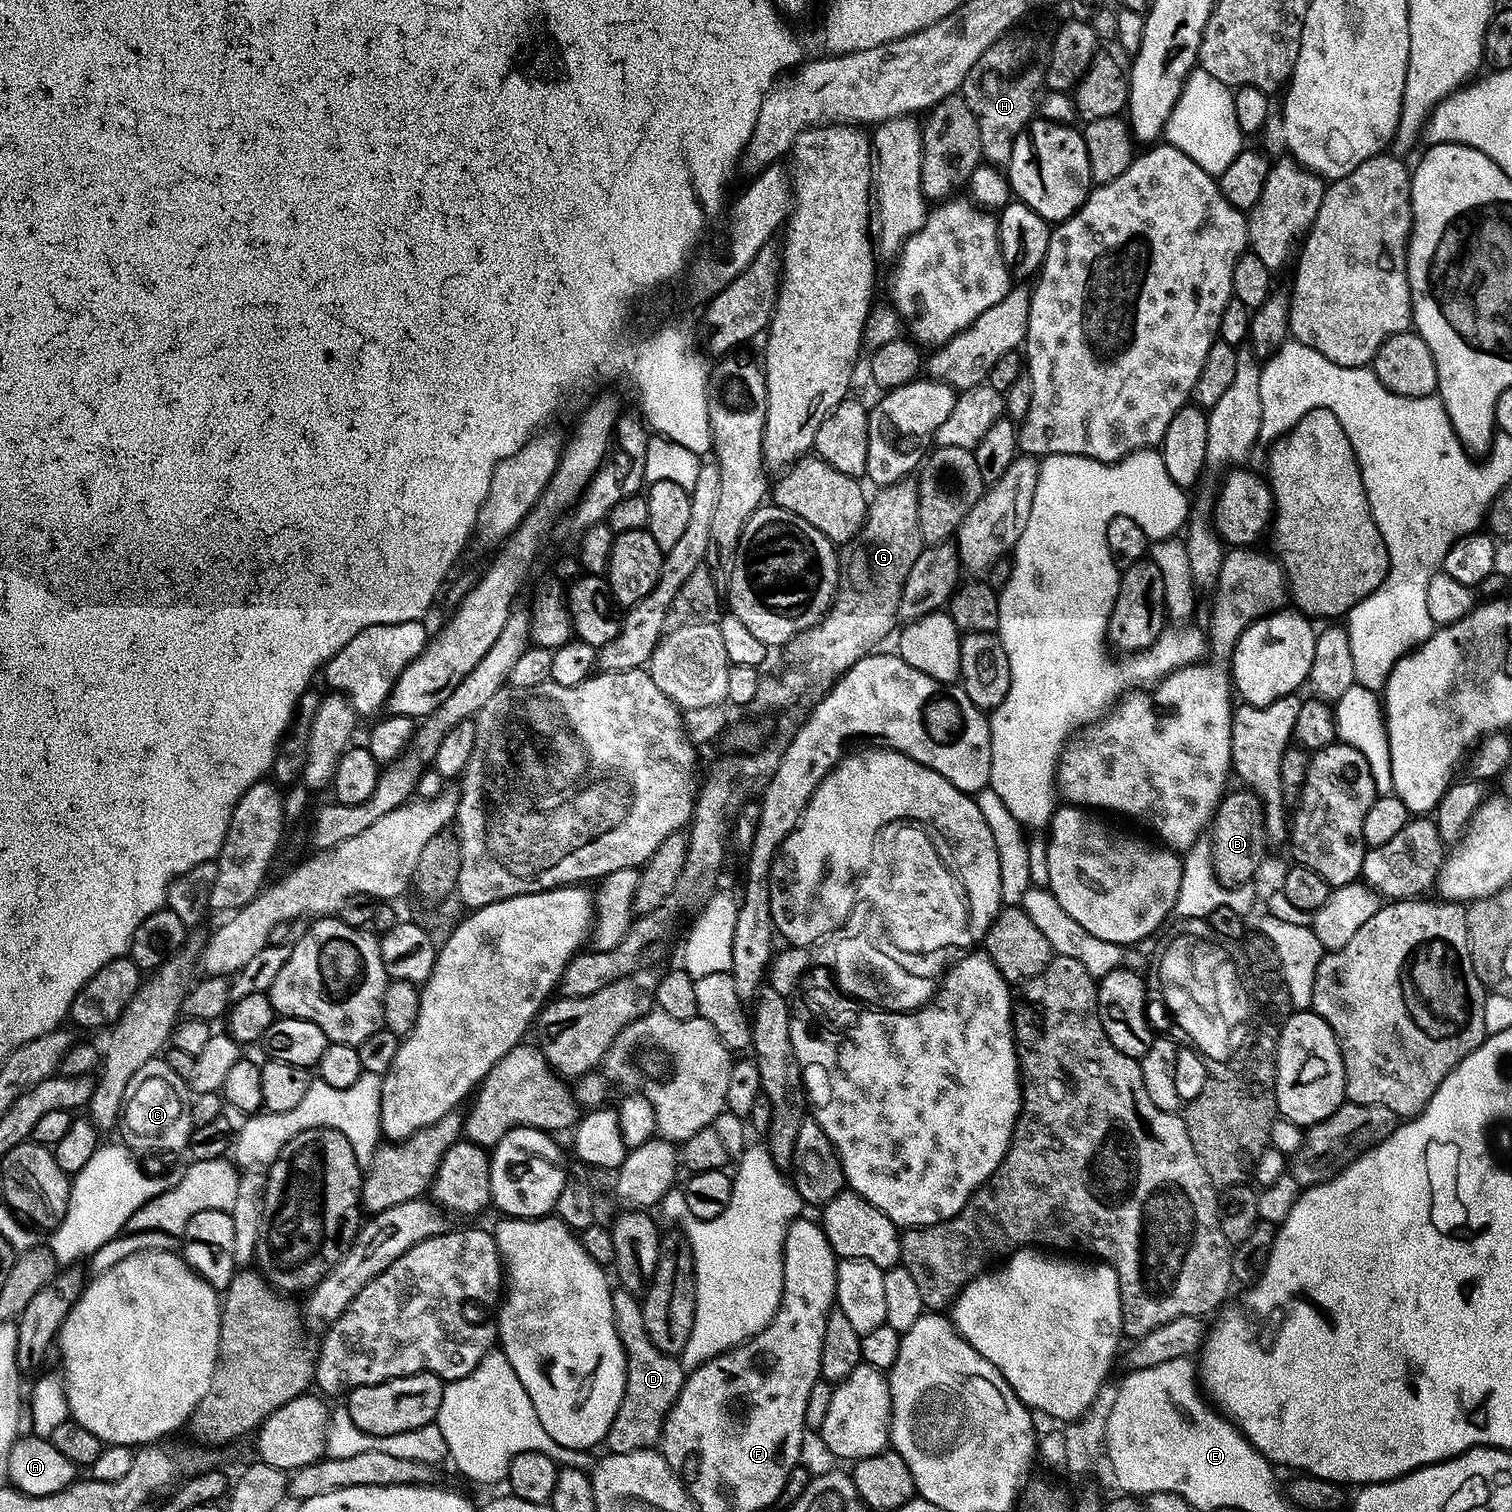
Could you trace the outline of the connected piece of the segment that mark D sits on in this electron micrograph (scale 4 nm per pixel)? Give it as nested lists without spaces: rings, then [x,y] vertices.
[[[621,1288],[615,1289],[612,1305],[616,1315],[616,1329],[620,1331],[620,1338],[624,1342],[628,1373],[624,1397],[606,1437],[606,1448],[608,1452],[656,1448],[661,1443],[668,1413],[676,1405],[676,1399],[684,1385],[686,1369],[675,1355],[662,1353],[651,1344],[645,1331],[641,1303],[633,1293]]]

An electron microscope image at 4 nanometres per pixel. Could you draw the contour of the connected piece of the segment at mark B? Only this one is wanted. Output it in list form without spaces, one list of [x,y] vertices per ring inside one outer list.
[[[1229,791],[1220,801],[1214,813],[1214,823],[1210,828],[1212,873],[1218,878],[1223,888],[1242,888],[1251,885],[1255,878],[1255,870],[1266,855],[1264,807],[1260,805],[1260,800],[1253,792],[1239,791]]]

